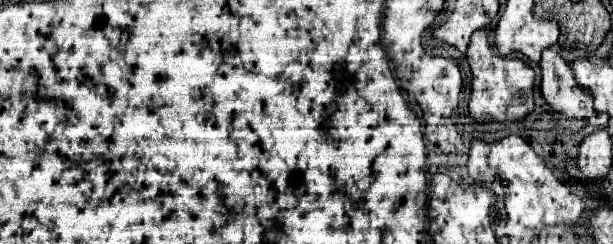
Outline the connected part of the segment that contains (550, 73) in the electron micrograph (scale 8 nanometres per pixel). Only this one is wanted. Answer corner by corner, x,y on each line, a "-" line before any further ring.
547,48
541,56
541,94
545,102
567,118
587,120
595,114
593,98
575,82
571,66
557,50

